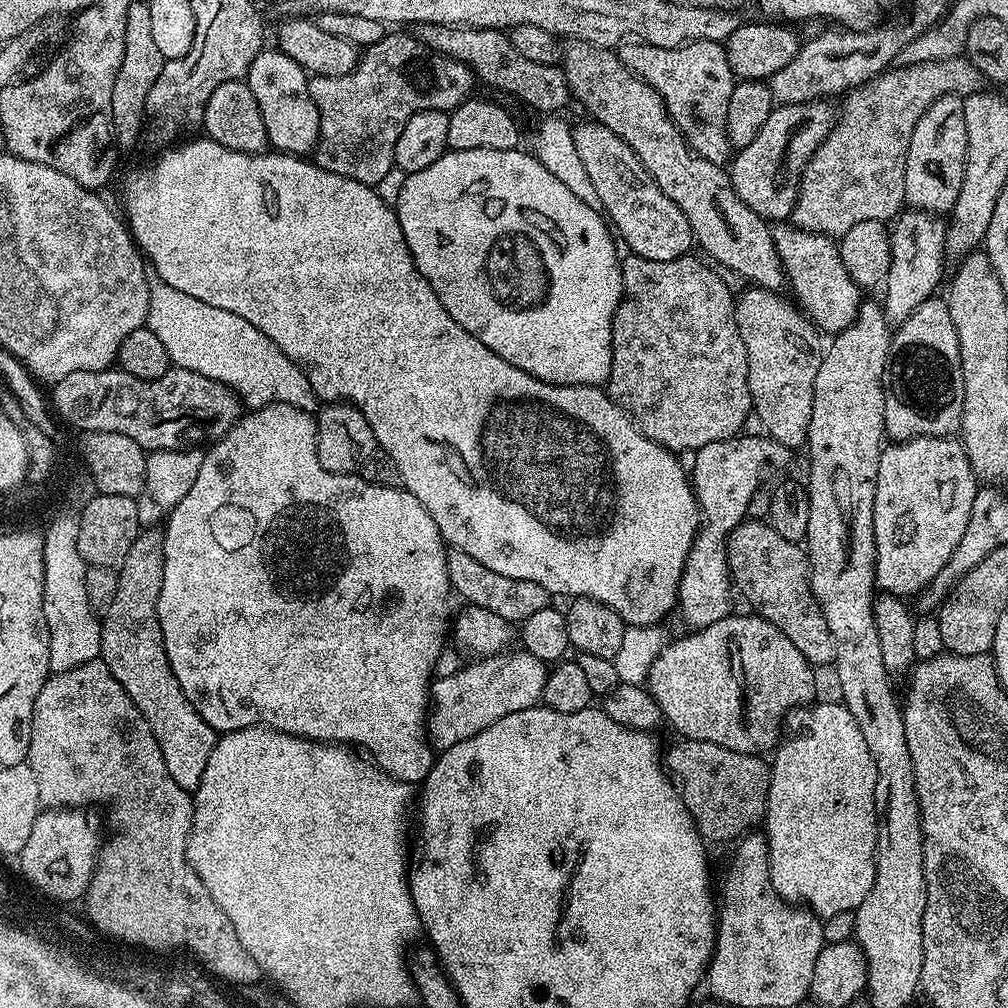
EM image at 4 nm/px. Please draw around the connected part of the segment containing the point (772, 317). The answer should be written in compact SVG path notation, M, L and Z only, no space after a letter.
M755 286L745 287L745 292L735 297L736 302L736 321L738 322L738 334L742 334L742 346L746 346L746 354L748 355L748 381L750 382L750 398L752 399L752 412L760 419L760 424L765 433L773 440L776 440L782 446L789 450L796 448L803 449L808 443L808 427L810 426L810 414L812 413L812 399L814 398L814 377L818 374L818 366L820 365L820 357L825 351L825 341L822 339L821 333L815 324L804 314L803 311L791 299L783 300L777 291L766 288L758 288Z

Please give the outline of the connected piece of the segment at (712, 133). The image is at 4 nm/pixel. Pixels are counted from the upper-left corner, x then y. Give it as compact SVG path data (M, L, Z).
M703 40L680 48L659 48L633 42L621 44L618 55L631 72L642 77L659 94L670 118L696 155L721 166L729 163L734 149L726 130L726 118L734 77L723 43Z

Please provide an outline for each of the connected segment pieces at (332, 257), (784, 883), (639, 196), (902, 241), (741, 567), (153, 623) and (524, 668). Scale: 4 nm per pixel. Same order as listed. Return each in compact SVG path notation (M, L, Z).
M207 138L189 140L192 140L189 144L181 143L161 151L164 153L157 158L152 169L130 173L124 184L126 227L151 271L156 272L166 286L174 286L174 290L182 290L182 294L190 294L190 298L198 298L198 302L218 306L218 310L230 310L230 314L238 314L238 318L246 318L250 326L258 326L258 330L262 330L262 334L266 334L266 338L270 338L290 362L299 366L321 401L354 404L366 422L370 422L379 451L390 454L390 458L398 462L403 488L426 506L426 514L434 518L434 526L438 526L440 535L451 547L470 554L470 558L482 562L482 566L494 570L494 574L538 582L549 597L588 596L610 606L610 610L622 617L628 626L659 625L660 619L671 608L673 611L677 607L686 558L702 525L702 511L693 481L679 465L678 455L647 440L603 387L542 382L526 374L526 370L510 366L510 362L498 358L490 346L482 346L480 339L470 334L470 330L458 326L458 322L446 314L446 306L438 302L438 294L434 294L430 282L426 282L418 270L410 246L406 246L395 207L387 204L373 185L354 182L354 178L342 178L342 174L320 168L311 159L287 152L265 150L246 154Z
M843 702L836 704L813 703L804 710L796 710L791 713L790 724L797 732L797 736L781 739L774 755L770 760L768 774L768 801L764 807L762 831L768 838L768 861L770 862L770 882L772 889L784 900L793 906L807 906L821 918L827 916L840 916L843 912L855 913L856 908L870 894L870 886L874 886L874 874L876 873L876 803L874 802L874 782L876 771L874 770L874 758L870 758L870 749L866 746L866 738L862 738L862 730L858 730L858 722L854 720L854 714Z
M595 122L587 123L573 127L574 146L578 146L578 158L582 158L582 166L586 166L586 174L590 174L590 182L594 182L598 198L602 198L602 209L615 235L630 246L633 256L654 258L654 262L670 262L689 255L694 248L694 237L686 214L658 190L638 154L614 130Z
M904 210L891 221L888 237L890 238L890 270L882 285L884 313L889 325L899 326L918 310L922 302L937 295L936 287L944 276L946 261L947 227L939 215L919 210Z
M745 519L729 535L728 540L728 568L732 572L732 583L742 595L748 599L748 604L755 615L766 622L778 626L794 646L802 652L814 666L833 663L836 647L830 634L830 626L826 626L826 618L818 606L812 593L812 577L808 571L808 558L805 549L795 540L782 538L778 530L763 520Z
M156 526L145 527L120 563L116 593L103 613L100 625L99 659L110 666L110 674L114 674L122 690L130 694L130 702L134 702L142 718L150 722L150 730L154 730L154 738L158 738L158 750L162 750L162 758L166 758L170 778L174 778L182 790L195 793L198 782L202 782L202 773L206 770L206 761L210 758L210 750L214 750L218 733L204 721L198 710L194 710L186 694L182 694L182 686L178 686L178 678L174 678L174 670L170 670L168 665L158 622L163 569L163 531Z
M516 651L465 663L450 677L433 679L426 727L431 743L437 749L443 750L466 738L474 738L474 734L498 722L498 718L535 708L543 701L549 665L526 651Z

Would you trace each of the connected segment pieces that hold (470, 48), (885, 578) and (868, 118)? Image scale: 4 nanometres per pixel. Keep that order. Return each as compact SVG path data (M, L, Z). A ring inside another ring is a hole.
M417 24L414 28L417 40L435 52L454 58L471 69L481 85L501 88L512 96L517 96L524 104L529 104L539 114L560 114L570 104L570 93L563 67L542 62L530 62L523 54L514 50L511 35L498 28L467 28L449 24Z
M915 436L912 440L892 442L880 453L878 462L878 482L874 486L874 542L876 543L876 582L887 595L901 598L919 597L920 593L931 584L932 579L950 562L950 556L958 547L958 541L966 531L966 522L970 522L970 509L974 506L974 498L978 481L970 466L970 458L966 458L966 450L959 439L951 436Z
M955 56L949 60L911 64L905 68L892 66L859 88L852 89L843 97L844 109L839 109L830 134L804 168L791 223L804 232L839 238L850 230L850 226L858 226L858 222L891 221L905 207L906 154L910 154L910 138L914 138L918 118L922 118L922 114L926 114L926 110L930 110L938 98L972 96L981 91L985 84L984 75L969 60Z

